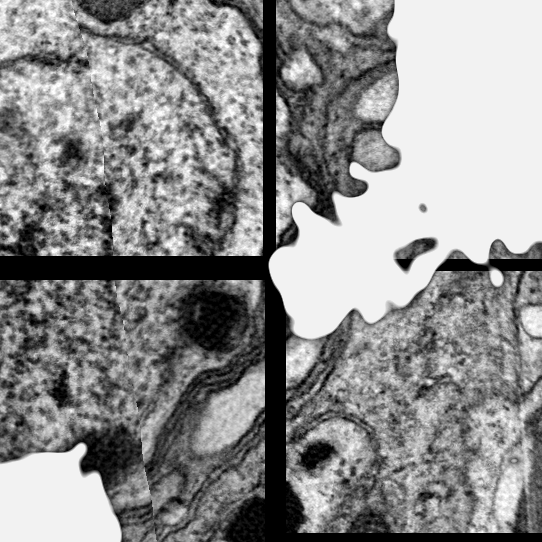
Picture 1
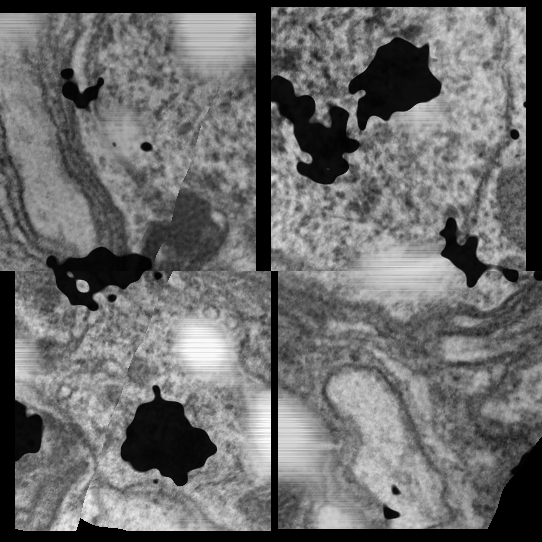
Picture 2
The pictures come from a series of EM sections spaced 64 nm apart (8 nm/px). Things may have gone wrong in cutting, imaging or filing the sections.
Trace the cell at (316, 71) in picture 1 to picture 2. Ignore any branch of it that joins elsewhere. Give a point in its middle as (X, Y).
(452, 348)

